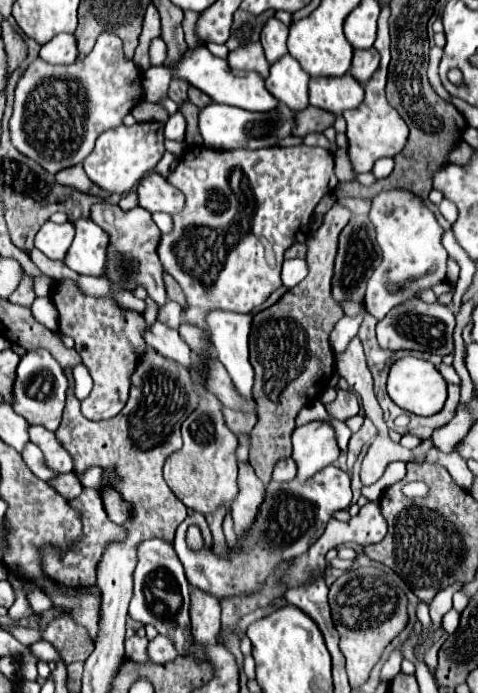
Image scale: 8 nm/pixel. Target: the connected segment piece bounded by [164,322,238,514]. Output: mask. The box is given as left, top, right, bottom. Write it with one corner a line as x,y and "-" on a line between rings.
182,322
178,332
180,332
182,340
192,350
192,362
194,364
192,364
192,370
190,370
190,376
192,376
194,392
198,394
198,406
182,424
184,446
182,446
182,450
174,452
166,460
164,480
168,482
170,490
188,508
194,508
202,514
210,514
220,504
224,504
230,510
230,504
238,494
238,486
236,486
238,466
236,466
236,460
234,460
234,450
238,448
238,438
230,432
230,428
224,422
222,402
218,402
216,396
202,384
202,372
198,372
198,354
202,356
202,352
206,352
208,356
212,356
212,346
210,346
206,334
202,332
202,328
198,328
198,326

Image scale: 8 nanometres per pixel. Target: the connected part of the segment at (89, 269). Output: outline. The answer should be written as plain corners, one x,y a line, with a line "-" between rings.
92,220
72,222
76,236
64,256
64,264
76,274
102,276
106,270
106,246
108,234

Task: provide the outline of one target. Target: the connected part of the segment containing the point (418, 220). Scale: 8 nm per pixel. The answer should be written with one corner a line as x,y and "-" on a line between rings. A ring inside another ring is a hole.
390,190
390,192
380,192
370,210
370,220
376,226
376,238
382,248
382,264
374,270
374,274
368,280
366,296
364,296
364,306
366,312
372,314
376,320
382,320
394,306
406,302
408,298
416,298
420,290
428,290
438,282
444,282
446,278
446,260
448,254
442,246
442,226
438,224
436,216
426,208
424,200
402,190
-
436,264
434,274
426,274
428,268
-
412,280
402,292
388,292
386,282
408,282

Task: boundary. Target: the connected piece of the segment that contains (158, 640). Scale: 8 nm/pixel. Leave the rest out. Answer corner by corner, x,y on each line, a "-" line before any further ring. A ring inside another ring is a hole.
156,636
152,642
148,642
148,650
146,650
148,658
156,664
166,664
172,662
178,652
174,650
174,644
166,638
166,636

